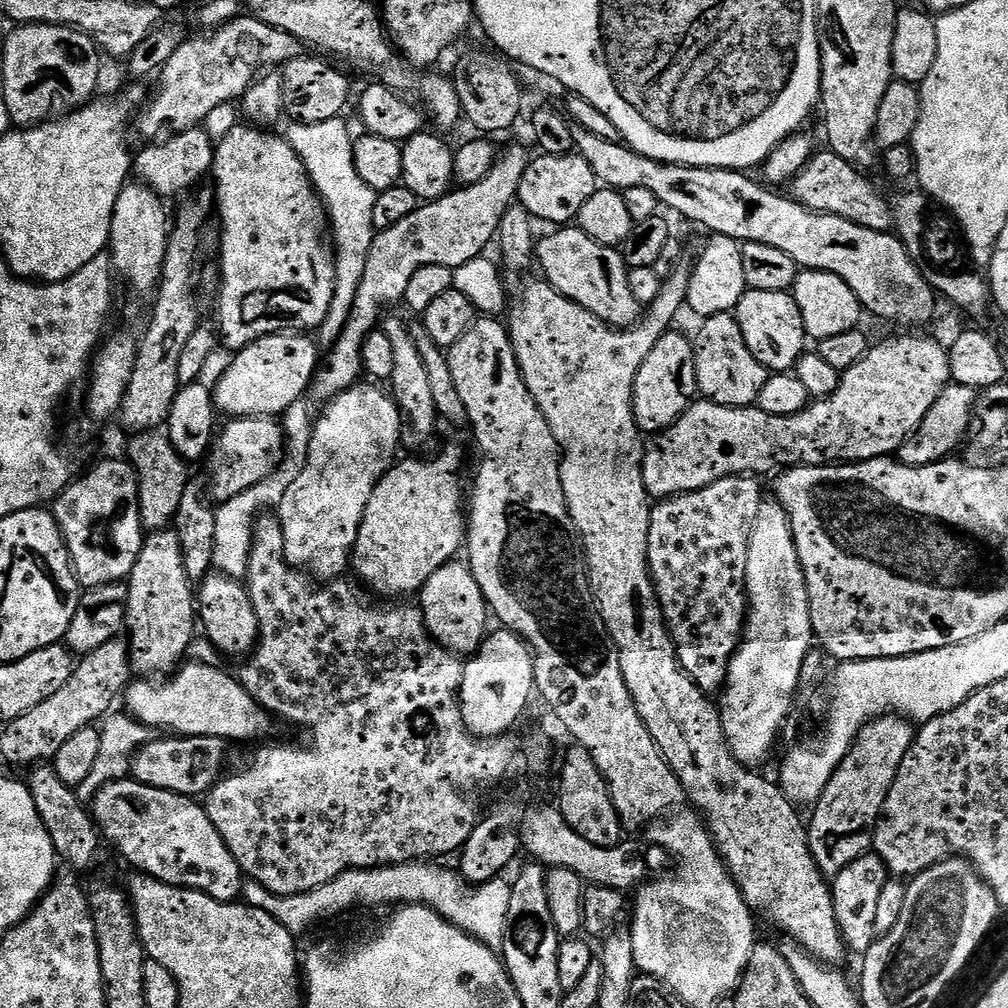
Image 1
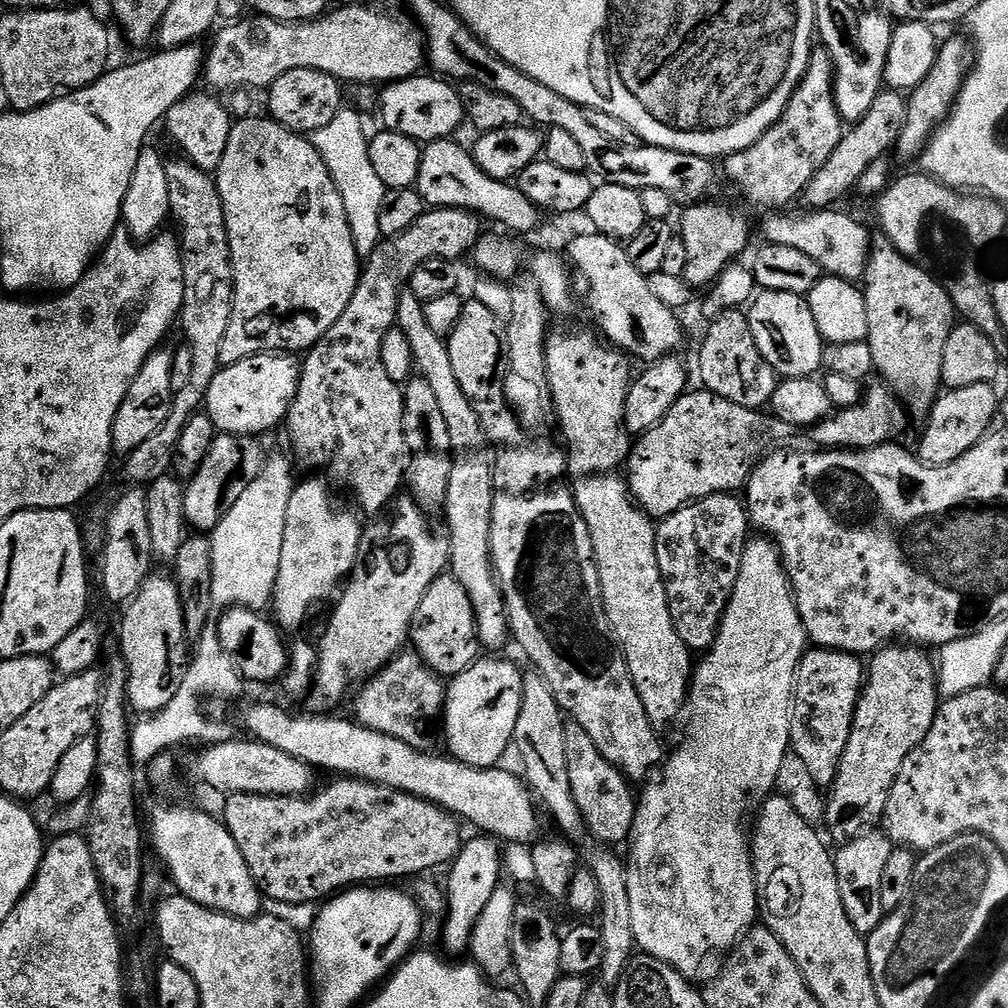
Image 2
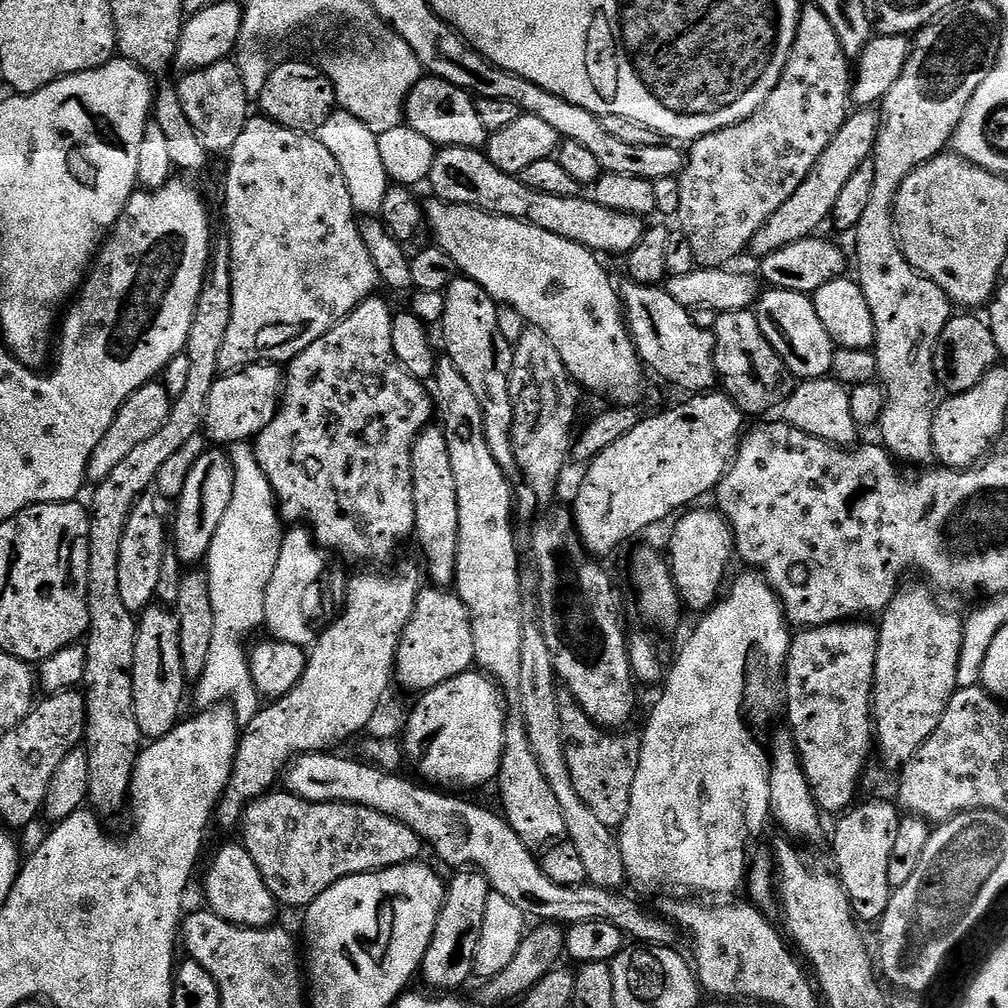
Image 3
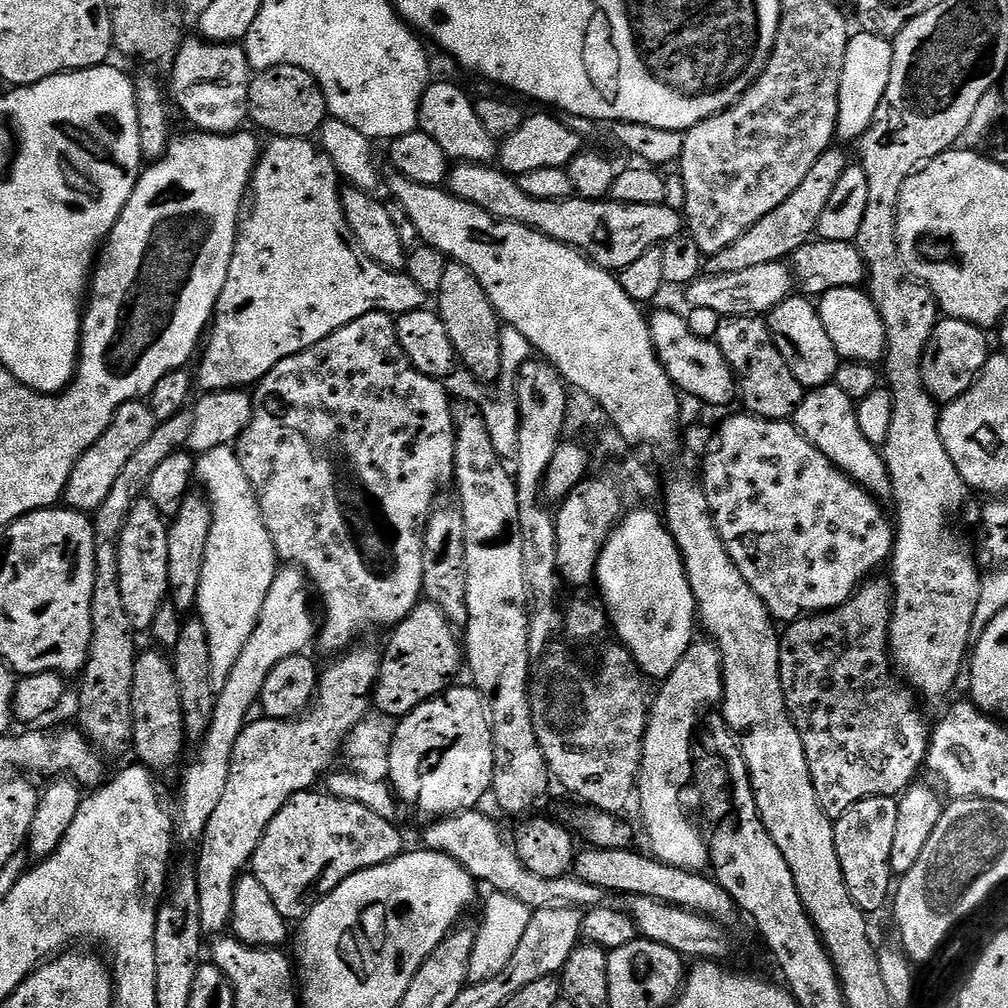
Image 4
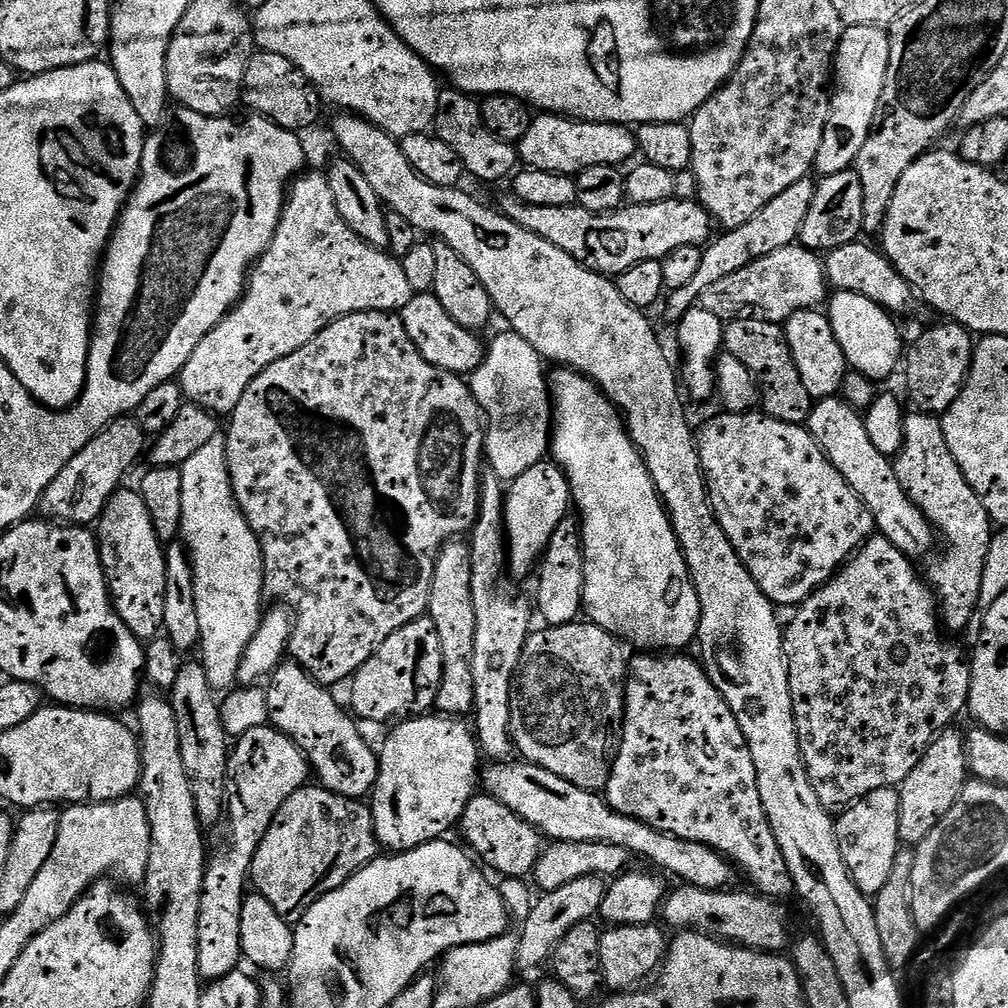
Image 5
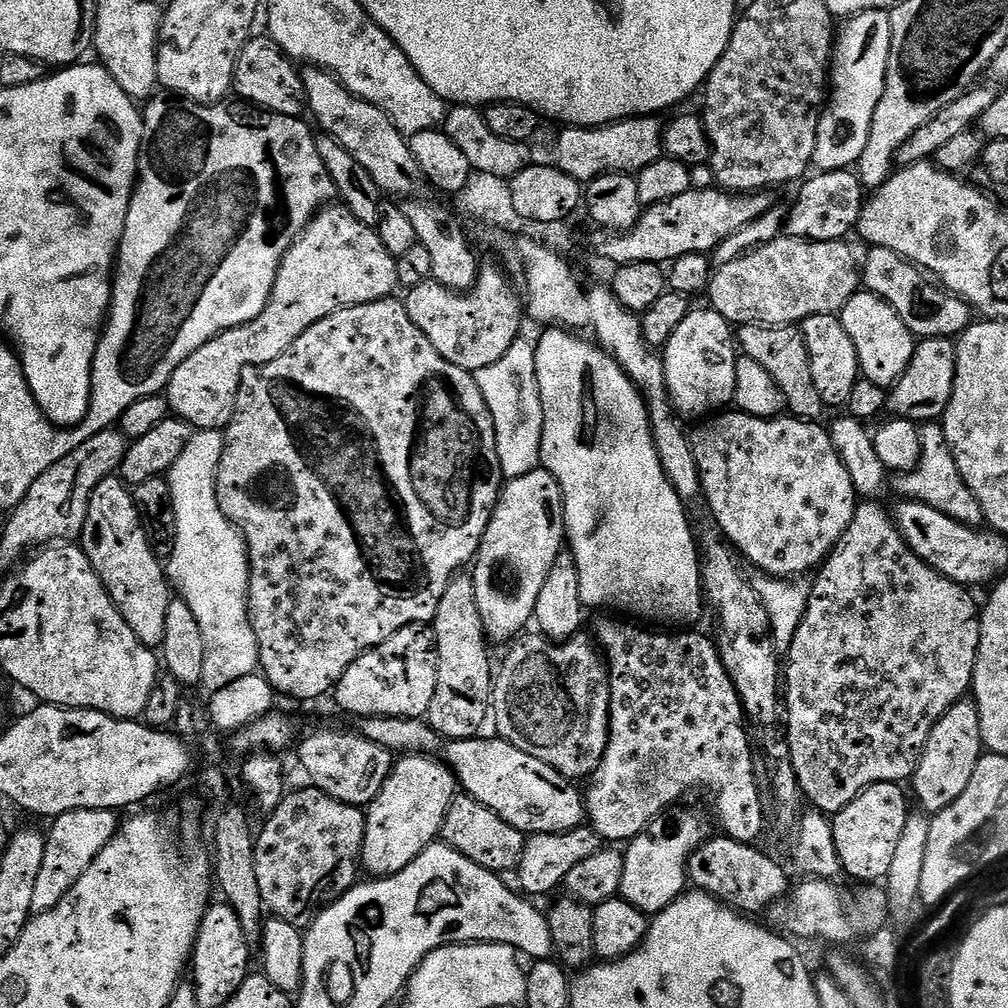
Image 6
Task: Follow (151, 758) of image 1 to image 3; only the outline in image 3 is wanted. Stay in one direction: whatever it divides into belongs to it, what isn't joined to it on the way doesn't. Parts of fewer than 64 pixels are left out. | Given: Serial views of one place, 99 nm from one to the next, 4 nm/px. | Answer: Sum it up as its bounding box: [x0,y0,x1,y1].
[282,751,673,946]

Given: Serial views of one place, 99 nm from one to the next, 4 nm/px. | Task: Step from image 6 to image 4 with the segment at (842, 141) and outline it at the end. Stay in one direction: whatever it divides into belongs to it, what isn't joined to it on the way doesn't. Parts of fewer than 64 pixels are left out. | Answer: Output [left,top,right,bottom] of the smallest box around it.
[838,36,892,141]

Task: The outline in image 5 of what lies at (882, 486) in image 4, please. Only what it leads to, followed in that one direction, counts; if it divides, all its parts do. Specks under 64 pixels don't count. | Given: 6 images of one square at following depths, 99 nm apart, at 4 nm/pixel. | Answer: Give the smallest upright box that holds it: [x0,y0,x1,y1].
[806,395,938,558]

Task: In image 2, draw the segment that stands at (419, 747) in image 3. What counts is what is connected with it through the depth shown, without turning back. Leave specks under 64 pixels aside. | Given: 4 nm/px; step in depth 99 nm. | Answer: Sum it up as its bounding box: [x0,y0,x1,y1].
[442,658,524,768]

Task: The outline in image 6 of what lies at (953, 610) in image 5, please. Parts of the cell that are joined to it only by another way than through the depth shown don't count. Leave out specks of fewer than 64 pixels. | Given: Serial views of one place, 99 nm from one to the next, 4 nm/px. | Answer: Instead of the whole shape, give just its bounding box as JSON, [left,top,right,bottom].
[895,422,984,528]

